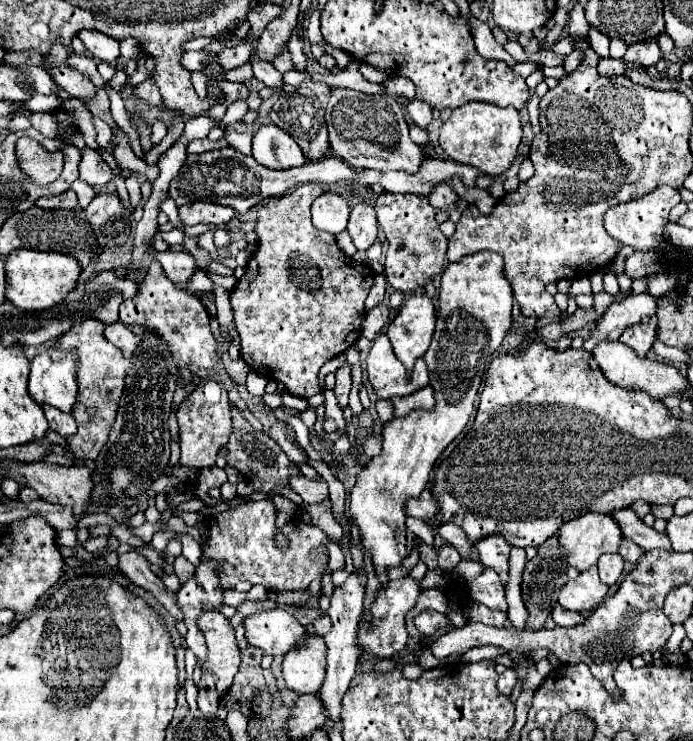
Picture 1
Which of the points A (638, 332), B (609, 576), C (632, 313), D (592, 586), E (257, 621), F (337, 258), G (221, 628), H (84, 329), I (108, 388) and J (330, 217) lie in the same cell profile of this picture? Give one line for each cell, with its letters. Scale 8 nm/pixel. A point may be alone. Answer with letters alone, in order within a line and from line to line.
A
B
C
D
E
F
G
H I
J

